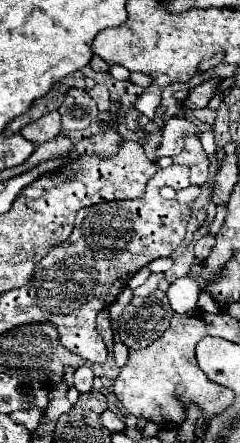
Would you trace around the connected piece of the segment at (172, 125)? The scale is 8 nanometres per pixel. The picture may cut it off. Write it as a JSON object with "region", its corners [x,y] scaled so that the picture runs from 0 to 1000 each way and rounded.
{"region":[[[742,264],[700,269],[683,282],[683,296],[675,296],[675,318],[650,341],[650,354],[683,354],[683,350],[717,354],[717,350],[750,345],[767,336],[767,309],[783,309],[783,305],[833,309],[833,296],[800,273],[742,269]]]}

